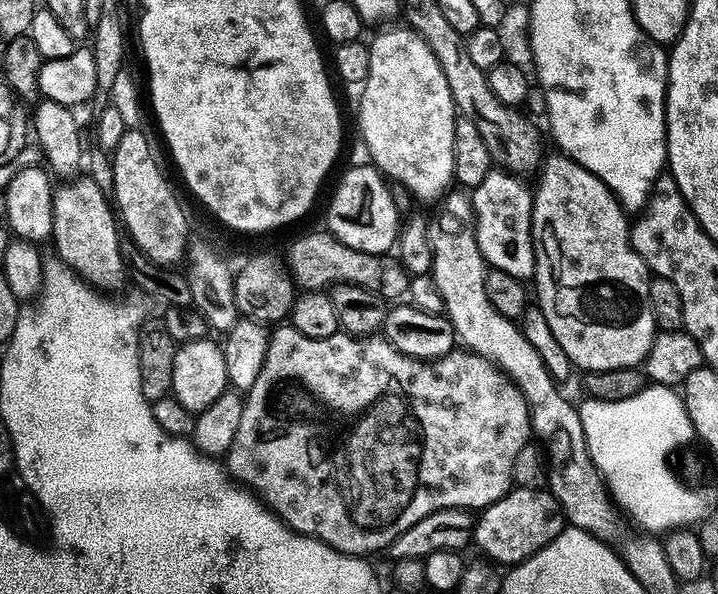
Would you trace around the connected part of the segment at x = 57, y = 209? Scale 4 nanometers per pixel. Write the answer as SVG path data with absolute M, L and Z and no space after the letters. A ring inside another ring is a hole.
M80 175L65 179L61 183L64 185L61 188L59 185L53 191L50 244L56 247L55 255L93 287L112 290L108 288L118 287L126 273L126 265L120 253L122 234L118 229L118 216L109 197L104 196L87 175Z

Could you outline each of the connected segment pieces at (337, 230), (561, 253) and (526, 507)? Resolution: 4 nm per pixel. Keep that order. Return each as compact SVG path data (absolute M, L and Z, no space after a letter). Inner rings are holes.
M365 162L352 168L336 184L328 200L327 231L354 250L383 256L397 247L402 229L402 213L394 206L392 188L379 168Z
M549 155L543 161L542 171L539 173L539 176L541 175L540 181L537 182L536 188L534 184L534 195L532 197L532 243L536 246L535 303L542 310L542 314L546 314L546 322L550 322L550 330L554 330L554 338L558 338L558 346L562 346L562 350L566 350L566 358L570 358L570 362L577 369L584 368L583 371L589 373L601 372L602 370L618 370L619 368L635 368L643 365L652 345L652 337L656 335L658 329L654 322L654 314L650 310L650 290L648 289L650 273L648 265L632 249L630 220L624 217L626 215L625 209L617 200L615 194L598 177L590 174L590 170L586 170L578 162L571 160L569 156L555 155Z
M513 487L501 500L479 513L474 533L475 547L480 547L485 557L500 566L515 566L542 550L564 531L566 521L559 501L544 488Z

